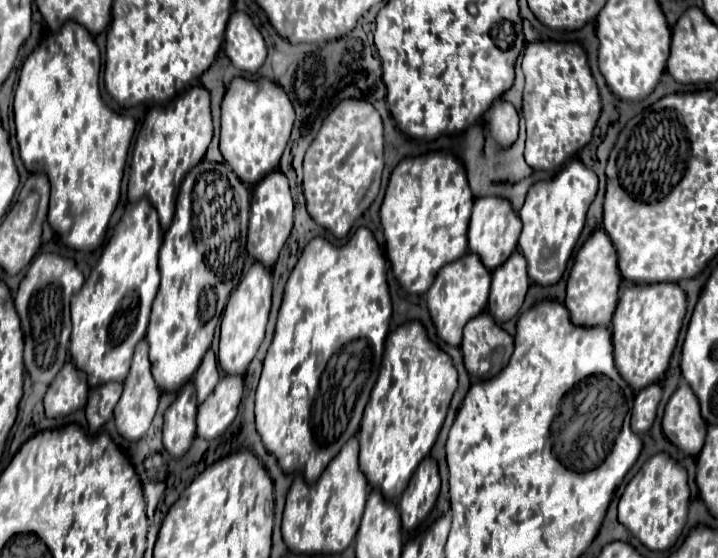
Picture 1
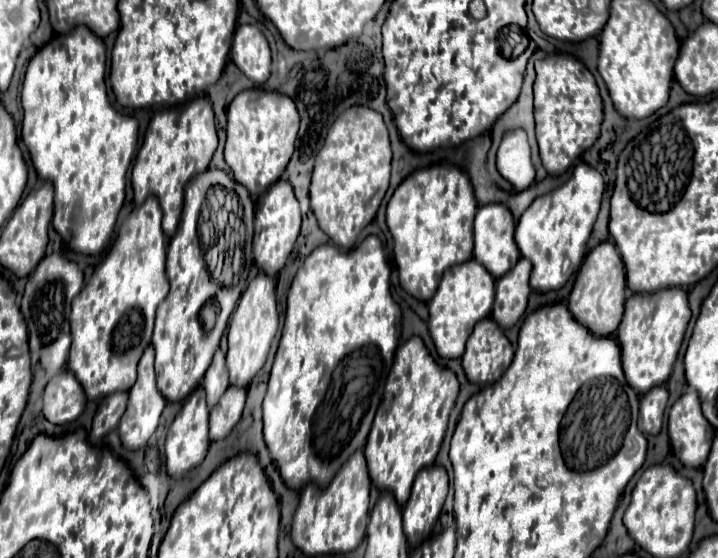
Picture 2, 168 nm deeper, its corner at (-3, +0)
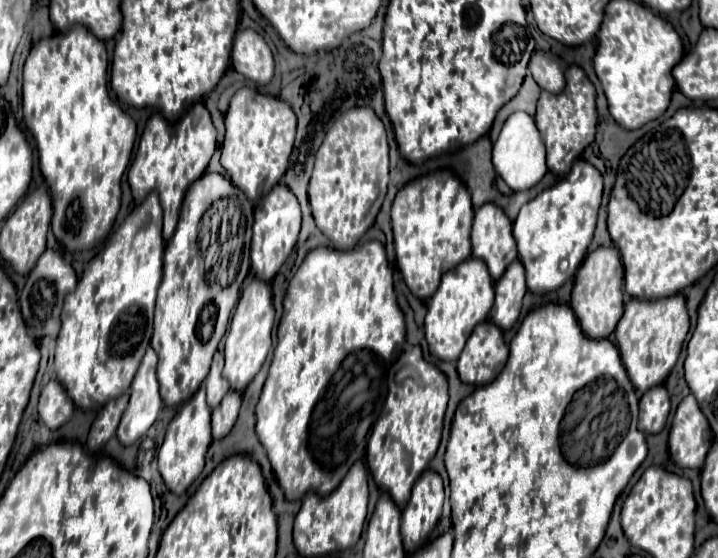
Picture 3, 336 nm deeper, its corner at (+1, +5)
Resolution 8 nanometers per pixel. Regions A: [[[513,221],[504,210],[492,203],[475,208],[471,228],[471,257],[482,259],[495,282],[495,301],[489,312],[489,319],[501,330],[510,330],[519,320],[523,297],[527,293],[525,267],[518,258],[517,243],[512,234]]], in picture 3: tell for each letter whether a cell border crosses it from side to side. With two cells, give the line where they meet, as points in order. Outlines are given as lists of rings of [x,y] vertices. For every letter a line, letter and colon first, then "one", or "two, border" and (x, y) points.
A: two, border (517, 258), (505, 269), (494, 281)

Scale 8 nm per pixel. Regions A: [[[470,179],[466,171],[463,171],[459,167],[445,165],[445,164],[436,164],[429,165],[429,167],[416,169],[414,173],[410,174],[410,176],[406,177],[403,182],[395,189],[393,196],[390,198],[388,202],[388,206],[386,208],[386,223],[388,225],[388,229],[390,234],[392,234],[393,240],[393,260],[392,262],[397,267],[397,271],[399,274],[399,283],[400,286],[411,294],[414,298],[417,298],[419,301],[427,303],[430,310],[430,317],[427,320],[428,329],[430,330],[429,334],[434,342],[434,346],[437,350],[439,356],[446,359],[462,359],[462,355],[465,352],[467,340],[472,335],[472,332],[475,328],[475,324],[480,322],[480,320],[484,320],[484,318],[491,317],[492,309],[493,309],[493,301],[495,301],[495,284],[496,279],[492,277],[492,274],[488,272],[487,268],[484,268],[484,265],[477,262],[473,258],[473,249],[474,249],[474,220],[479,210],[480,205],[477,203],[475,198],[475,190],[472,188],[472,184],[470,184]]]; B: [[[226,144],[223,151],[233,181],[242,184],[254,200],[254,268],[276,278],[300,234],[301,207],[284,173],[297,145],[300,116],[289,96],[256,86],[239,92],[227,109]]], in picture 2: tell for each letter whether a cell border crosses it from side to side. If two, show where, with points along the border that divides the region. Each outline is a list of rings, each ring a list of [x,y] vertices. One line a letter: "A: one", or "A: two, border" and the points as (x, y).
A: two, border (472, 257), (452, 265), (443, 273), (428, 303)
B: two, border (283, 178), (278, 179), (256, 200)

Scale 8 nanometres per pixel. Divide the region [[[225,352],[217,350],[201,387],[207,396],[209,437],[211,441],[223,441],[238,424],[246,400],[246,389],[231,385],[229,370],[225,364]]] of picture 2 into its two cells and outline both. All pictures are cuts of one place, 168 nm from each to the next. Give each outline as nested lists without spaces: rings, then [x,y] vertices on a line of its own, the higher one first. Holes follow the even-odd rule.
[[[217,350],[213,356],[212,363],[208,368],[201,387],[204,388],[207,396],[208,409],[212,409],[219,404],[220,398],[231,386],[229,382],[229,370],[225,364],[225,352]]]
[[[231,385],[220,398],[219,404],[210,409],[209,437],[211,441],[223,441],[231,434],[230,432],[242,416],[246,392],[244,388]]]

